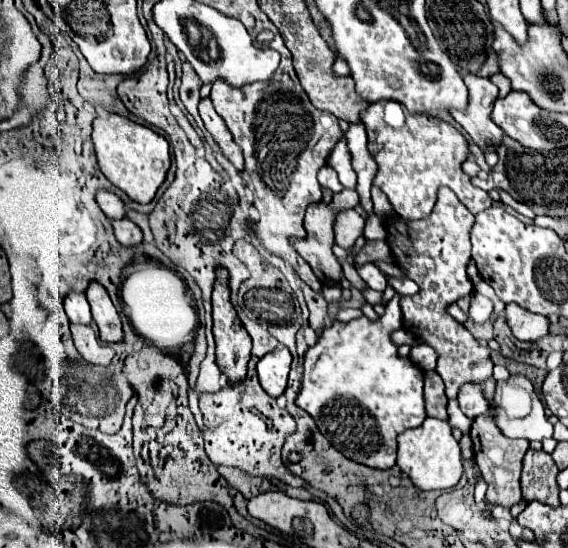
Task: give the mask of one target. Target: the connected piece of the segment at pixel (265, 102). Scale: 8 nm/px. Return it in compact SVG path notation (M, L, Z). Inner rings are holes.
M278 31L272 47L280 53L280 57L284 57L280 69L274 73L272 79L244 85L242 89L230 89L228 85L222 85L222 81L218 81L218 85L212 85L210 99L218 115L232 131L234 141L244 151L246 169L242 171L242 177L246 181L246 187L252 191L254 207L260 213L260 221L254 223L254 231L258 233L264 247L270 253L288 261L312 291L322 291L322 285L312 273L310 265L302 257L298 263L298 253L290 245L290 237L306 235L304 211L310 203L316 203L322 197L316 173L320 171L320 167L326 165L332 147L336 147L336 143L342 139L342 129L334 115L324 113L310 103L298 77L294 75L290 61L292 53L286 49ZM224 87L226 111L222 111Z

